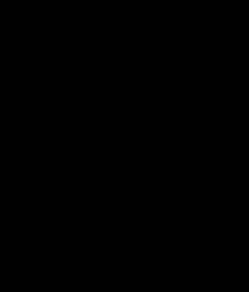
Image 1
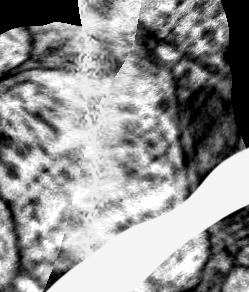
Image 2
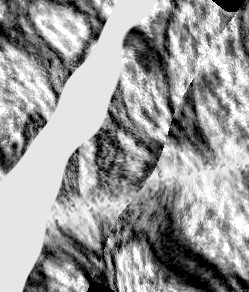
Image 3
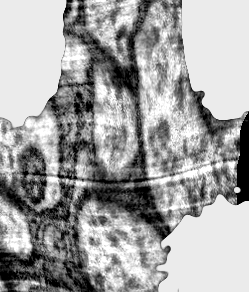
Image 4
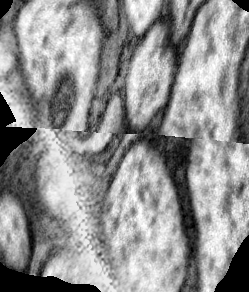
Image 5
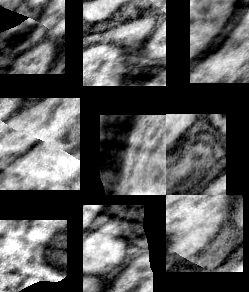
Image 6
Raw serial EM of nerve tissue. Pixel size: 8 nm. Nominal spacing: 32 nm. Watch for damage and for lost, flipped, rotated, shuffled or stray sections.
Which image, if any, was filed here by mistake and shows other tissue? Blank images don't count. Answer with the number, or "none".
2

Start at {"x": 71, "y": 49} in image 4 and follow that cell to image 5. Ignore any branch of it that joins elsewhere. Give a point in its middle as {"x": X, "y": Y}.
{"x": 143, "y": 1}

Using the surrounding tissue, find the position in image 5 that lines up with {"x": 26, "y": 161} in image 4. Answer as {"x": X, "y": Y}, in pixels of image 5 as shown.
{"x": 61, "y": 82}

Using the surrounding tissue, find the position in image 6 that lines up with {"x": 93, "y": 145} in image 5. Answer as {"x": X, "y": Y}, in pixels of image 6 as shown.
{"x": 88, "y": 12}

